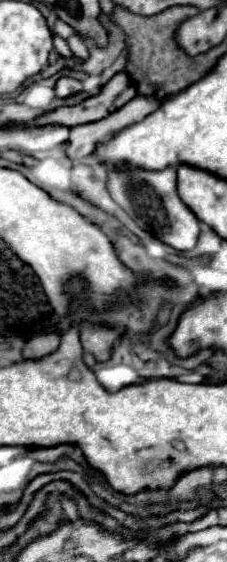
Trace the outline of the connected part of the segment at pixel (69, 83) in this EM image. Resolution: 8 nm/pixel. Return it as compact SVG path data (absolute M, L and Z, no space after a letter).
M62 76L56 84L56 96L58 98L68 98L68 96L74 96L78 92L82 92L82 82L74 80L70 76Z

